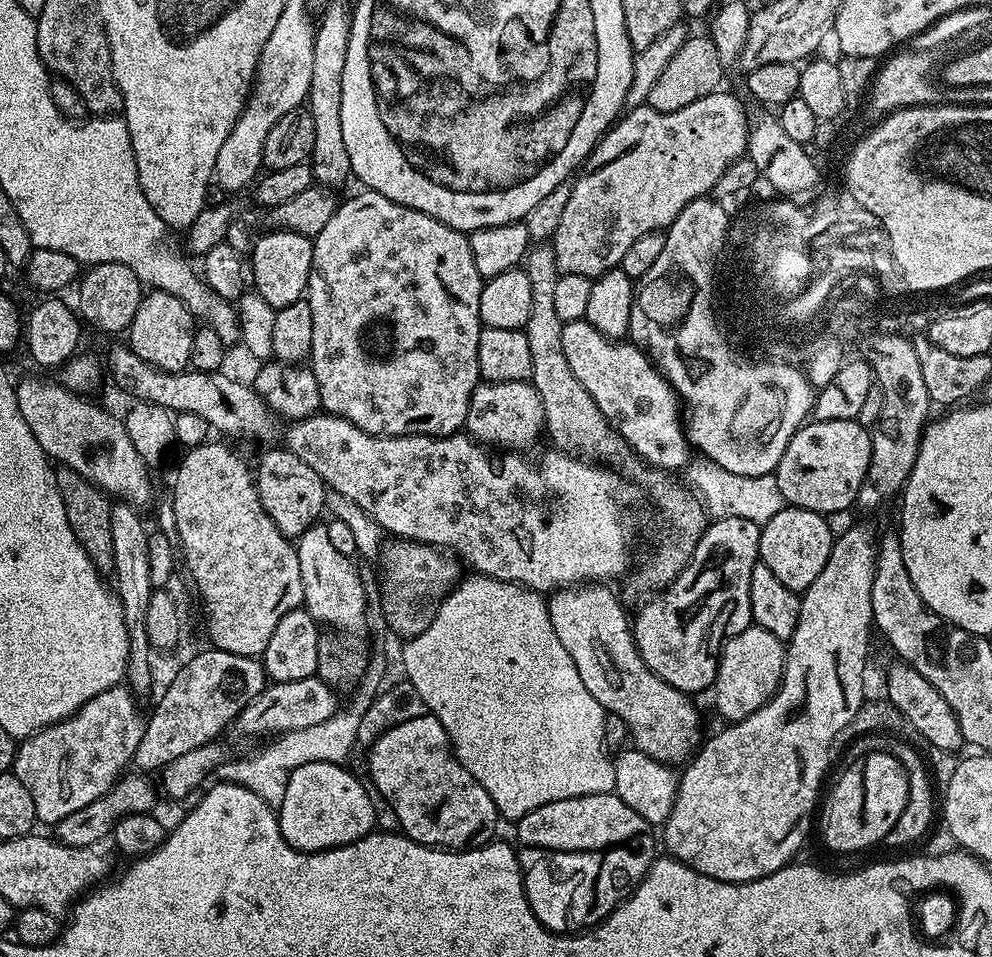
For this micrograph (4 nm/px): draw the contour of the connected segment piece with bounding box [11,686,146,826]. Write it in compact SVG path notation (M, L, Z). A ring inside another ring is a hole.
M127 687L111 688L90 698L72 716L19 741L11 771L30 790L41 825L54 826L66 814L101 800L127 769L124 767L133 763L146 723L135 699Z

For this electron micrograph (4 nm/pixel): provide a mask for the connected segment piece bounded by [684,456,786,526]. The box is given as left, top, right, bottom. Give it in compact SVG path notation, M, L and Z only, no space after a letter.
M698 456L691 459L684 475L690 480L689 485L697 490L708 514L715 519L722 517L746 518L763 526L766 521L781 512L786 506L784 495L778 488L777 478L770 475L740 475L722 469L712 460Z

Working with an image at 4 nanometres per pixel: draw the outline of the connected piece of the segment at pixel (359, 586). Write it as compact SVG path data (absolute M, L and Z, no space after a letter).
M317 522L295 541L298 566L302 570L303 607L316 619L316 623L332 630L356 632L364 624L364 611L368 600L364 597L364 584L356 573L353 561L338 554L330 538L326 538L324 524Z

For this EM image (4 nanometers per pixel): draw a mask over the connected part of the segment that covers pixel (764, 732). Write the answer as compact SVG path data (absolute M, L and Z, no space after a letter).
M853 526L846 530L846 534L835 537L830 550L830 558L826 566L822 566L822 574L810 582L810 586L800 596L800 609L798 610L798 622L792 637L786 642L786 655L784 658L784 673L780 679L780 686L773 696L754 714L750 714L745 720L737 720L729 723L728 728L716 732L712 737L703 741L702 747L687 761L686 767L679 773L676 786L676 801L668 815L668 821L662 825L664 832L664 844L668 847L667 855L674 860L681 860L686 866L698 870L715 880L730 882L731 884L745 884L751 880L757 880L763 876L774 874L779 868L793 863L796 851L804 844L808 831L812 828L812 811L816 808L816 795L820 792L820 783L824 780L824 771L830 765L828 751L835 740L835 736L854 714L858 713L860 704L866 699L864 693L864 663L868 660L868 628L873 627L872 603L870 602L870 590L874 586L874 574L876 573L876 543L877 533L872 533L868 528Z

